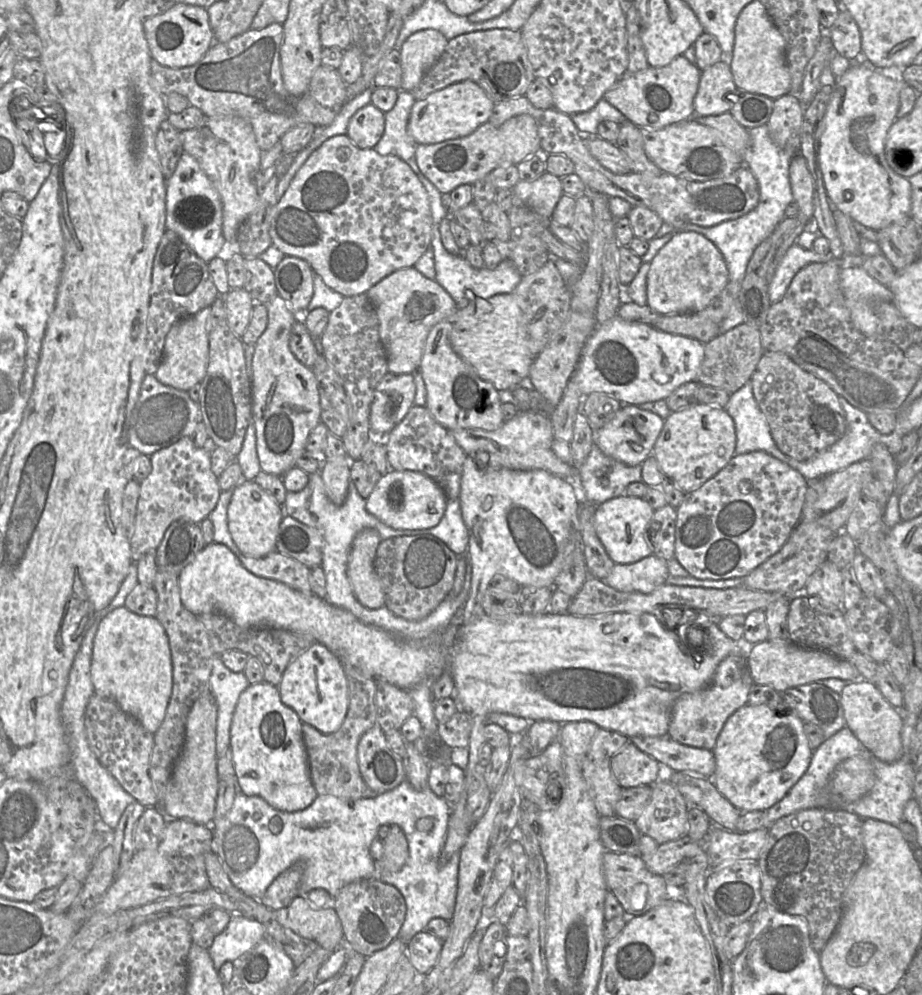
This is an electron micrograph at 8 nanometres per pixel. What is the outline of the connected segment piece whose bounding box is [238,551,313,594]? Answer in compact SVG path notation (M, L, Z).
M273 551L261 558L240 555L238 559L246 570L257 577L283 583L303 594L313 594L309 584L311 569L289 556Z

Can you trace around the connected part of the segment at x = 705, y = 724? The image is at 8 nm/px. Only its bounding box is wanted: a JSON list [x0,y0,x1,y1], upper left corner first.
[668,653,753,750]

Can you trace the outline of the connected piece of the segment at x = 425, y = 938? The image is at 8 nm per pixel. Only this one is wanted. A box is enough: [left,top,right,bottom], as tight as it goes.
[407,930,443,976]

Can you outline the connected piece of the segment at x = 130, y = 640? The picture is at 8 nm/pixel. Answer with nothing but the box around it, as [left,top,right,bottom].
[91,607,172,734]

